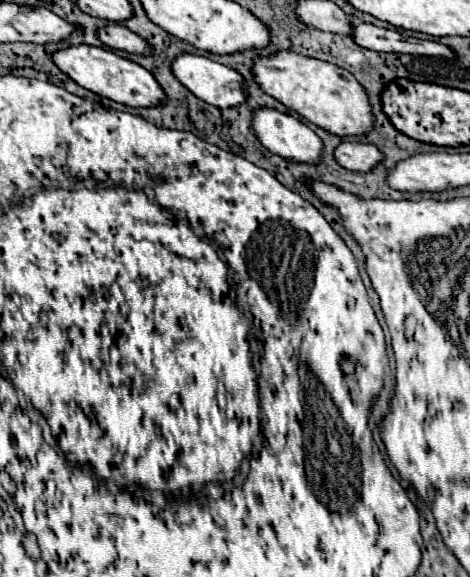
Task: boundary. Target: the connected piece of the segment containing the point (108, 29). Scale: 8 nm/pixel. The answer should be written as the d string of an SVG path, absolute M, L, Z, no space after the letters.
M109 22L103 28L97 28L97 38L113 48L113 50L125 50L125 52L133 52L133 54L147 54L149 52L149 44L139 38L137 34L129 32L125 26Z

